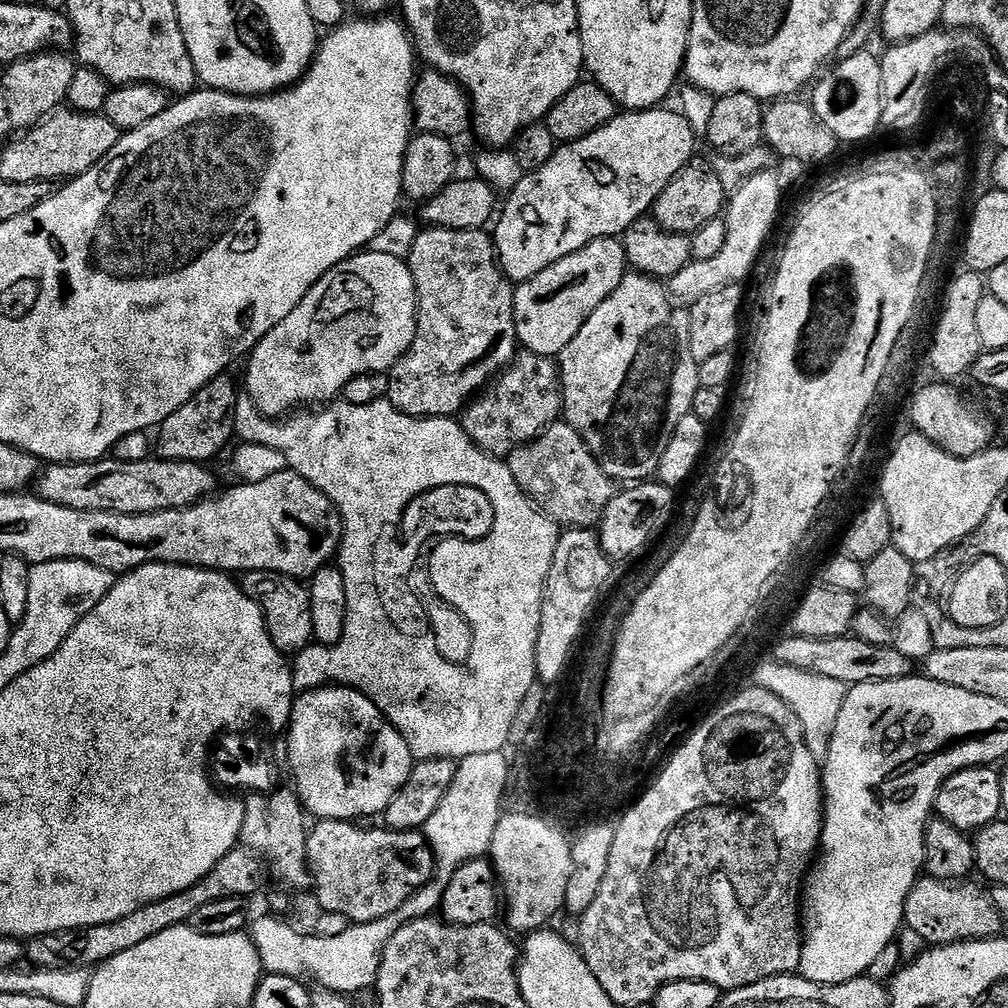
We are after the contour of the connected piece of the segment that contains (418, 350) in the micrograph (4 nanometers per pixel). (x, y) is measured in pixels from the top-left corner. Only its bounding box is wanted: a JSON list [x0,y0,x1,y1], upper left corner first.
[386,227,518,418]

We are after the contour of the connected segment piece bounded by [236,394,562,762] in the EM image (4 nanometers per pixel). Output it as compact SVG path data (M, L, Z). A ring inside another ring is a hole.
M244 394L239 397L236 401L236 436L239 437L243 443L246 444L257 444L258 446L271 446L274 450L282 450L282 454L286 454L286 462L288 463L289 469L291 471L297 472L302 478L306 478L311 482L314 487L323 489L324 479L328 476L328 484L326 491L329 496L333 498L339 498L339 496L348 496L348 501L339 500L335 501L336 509L340 511L340 517L344 519L344 536L340 540L340 553L338 556L338 567L342 578L346 582L346 602L342 605L342 612L344 612L344 633L340 636L340 641L337 644L319 644L319 642L313 642L308 645L307 648L303 648L300 652L297 652L294 657L294 663L292 664L292 681L296 687L297 693L301 692L313 692L315 688L327 688L329 686L339 686L341 688L353 688L358 690L362 694L366 694L366 698L370 698L370 702L374 702L374 706L378 706L378 710L382 710L382 714L387 720L390 721L393 726L398 730L398 734L402 734L402 738L406 742L406 746L410 751L412 751L413 757L417 761L422 760L455 760L457 762L465 760L470 754L488 754L490 751L501 751L509 747L508 739L510 738L510 726L514 726L514 718L518 714L518 710L522 706L522 702L526 698L526 694L530 694L533 684L537 683L538 677L536 674L536 647L538 646L538 634L540 633L540 623L542 622L542 602L544 601L544 586L548 582L548 575L550 574L550 566L554 562L554 550L558 546L562 532L561 529L556 525L556 523L551 520L549 516L545 516L527 496L524 495L524 491L518 486L518 482L514 482L514 474L510 474L507 463L499 456L491 456L489 452L484 452L480 447L468 435L464 429L463 423L452 422L448 428L448 432L332 432L328 436L328 464L329 468L324 465L324 420L319 416L319 411L316 410L304 410L299 414L289 415L287 418L273 418L271 416L264 416L258 410L256 403L249 398L248 395ZM464 483L466 484L476 484L480 488L484 488L485 492L489 493L489 496L494 499L494 504L496 504L496 524L492 528L492 532L488 534L488 538L482 542L482 544L445 544L440 552L435 556L435 559L429 558L428 554L425 552L424 548L436 548L436 544L444 544L444 540L452 540L452 532L456 532L456 528L412 528L412 558L404 558L404 552L400 552L400 546L398 542L392 542L396 536L394 534L394 524L398 522L398 518L406 518L412 502L416 496L422 494L434 494L438 490L442 490L442 484L448 484L452 488L464 488ZM408 640L438 640L438 646L440 646L440 652L452 660L452 662L458 662L458 664L464 664L468 668L472 668L472 662L476 660L476 672L460 672L460 668L448 668L448 664L444 664L444 660L440 660L440 652L436 652L436 648L432 648L432 644L420 644L420 648L412 648L412 644L408 644Z

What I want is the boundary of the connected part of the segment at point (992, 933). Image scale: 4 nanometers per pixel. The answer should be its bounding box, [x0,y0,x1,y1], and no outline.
[904,878,1002,946]

